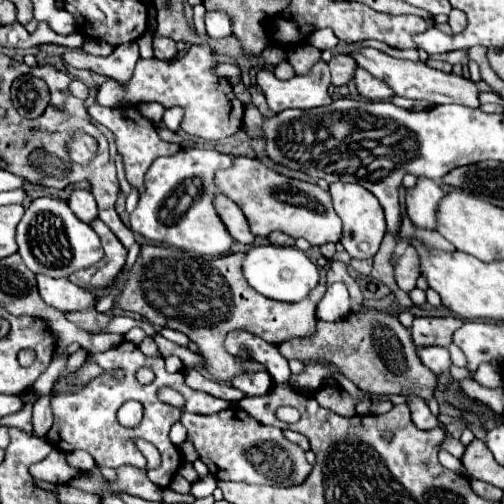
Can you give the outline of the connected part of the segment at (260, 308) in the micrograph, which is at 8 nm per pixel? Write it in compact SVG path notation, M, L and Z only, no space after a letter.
M141 245L135 265L125 273L125 287L113 297L113 305L139 313L157 327L169 327L185 333L203 357L205 369L217 381L231 381L239 371L263 371L257 361L241 361L223 349L229 331L243 329L257 333L273 345L281 345L293 337L309 337L315 329L315 309L325 295L325 285L317 285L303 301L291 305L259 297L239 273L243 253L229 253L225 257L197 257L175 247Z

